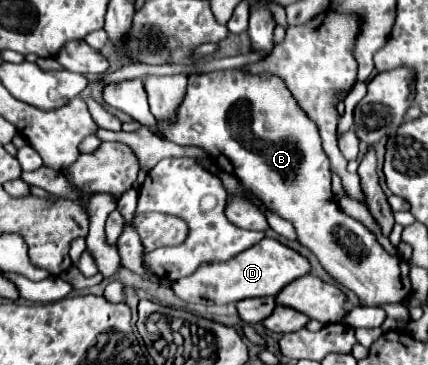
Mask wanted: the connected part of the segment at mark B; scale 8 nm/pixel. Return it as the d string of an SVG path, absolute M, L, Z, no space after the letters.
M240 69L190 75L184 103L180 103L180 111L176 111L176 123L158 123L158 131L164 141L202 147L212 161L226 159L222 167L236 175L268 209L292 221L298 241L320 259L322 267L340 285L352 289L362 305L378 307L382 303L402 303L412 293L408 265L404 259L388 255L360 221L348 217L338 207L330 189L330 161L322 149L318 127L306 117L278 77L246 75Z

